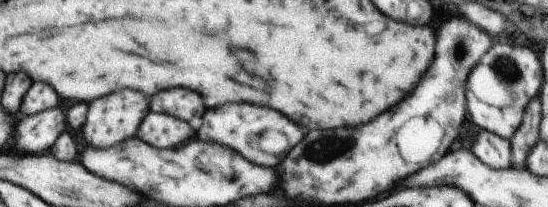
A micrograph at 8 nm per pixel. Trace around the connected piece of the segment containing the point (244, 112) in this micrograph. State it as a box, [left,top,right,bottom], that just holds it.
[201,104,303,168]

